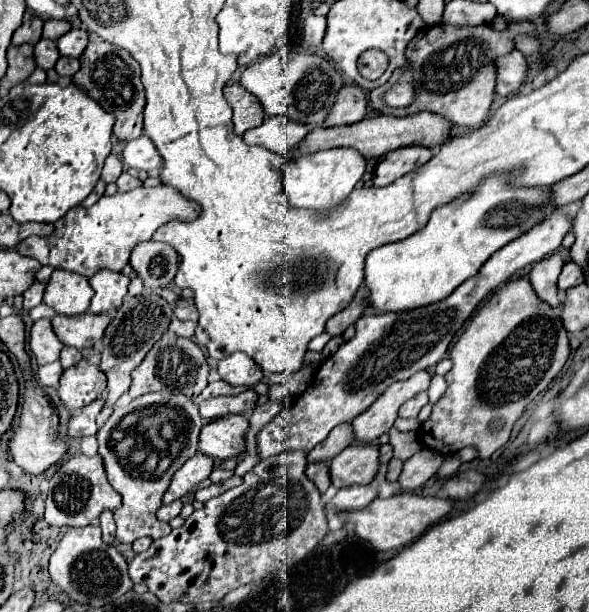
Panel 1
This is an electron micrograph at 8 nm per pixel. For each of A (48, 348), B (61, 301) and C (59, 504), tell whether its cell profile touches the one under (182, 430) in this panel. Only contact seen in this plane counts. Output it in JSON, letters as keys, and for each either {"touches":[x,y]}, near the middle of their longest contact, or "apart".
{"A":"apart","B":"apart","C":{"touches":[109,483]}}

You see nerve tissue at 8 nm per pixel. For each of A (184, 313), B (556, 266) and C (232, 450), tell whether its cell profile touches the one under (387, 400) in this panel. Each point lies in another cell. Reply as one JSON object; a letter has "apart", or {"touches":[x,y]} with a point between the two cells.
{"A":"apart","B":"apart","C":"apart"}

